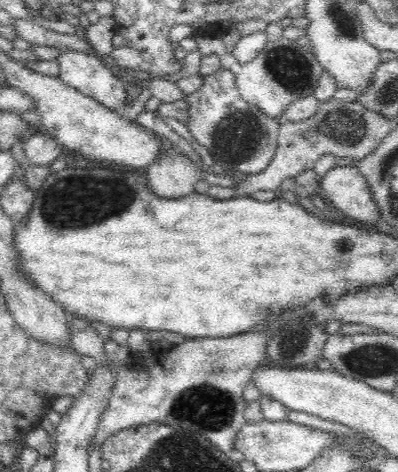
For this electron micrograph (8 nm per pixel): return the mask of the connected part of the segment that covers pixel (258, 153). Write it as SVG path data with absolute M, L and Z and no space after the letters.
M222 68L211 76L203 76L203 79L198 91L183 94L181 98L189 102L189 122L185 125L193 138L225 171L232 170L242 175L263 172L275 156L280 123L247 104L237 88L236 75L229 69Z

